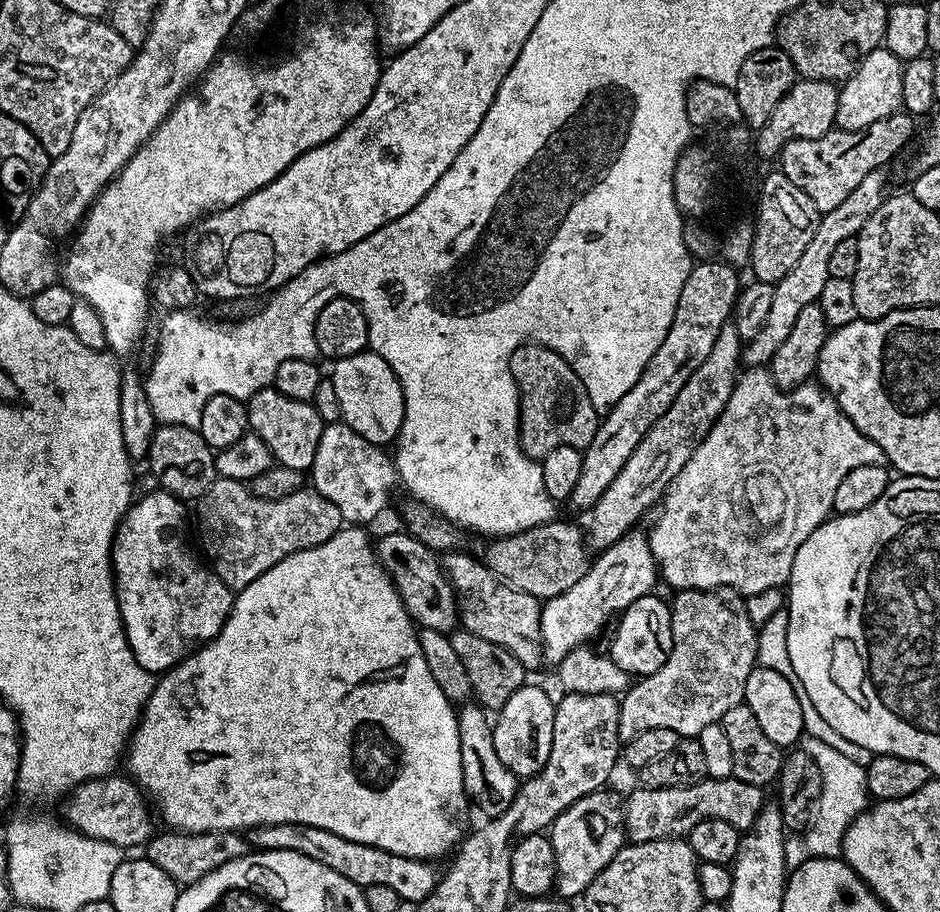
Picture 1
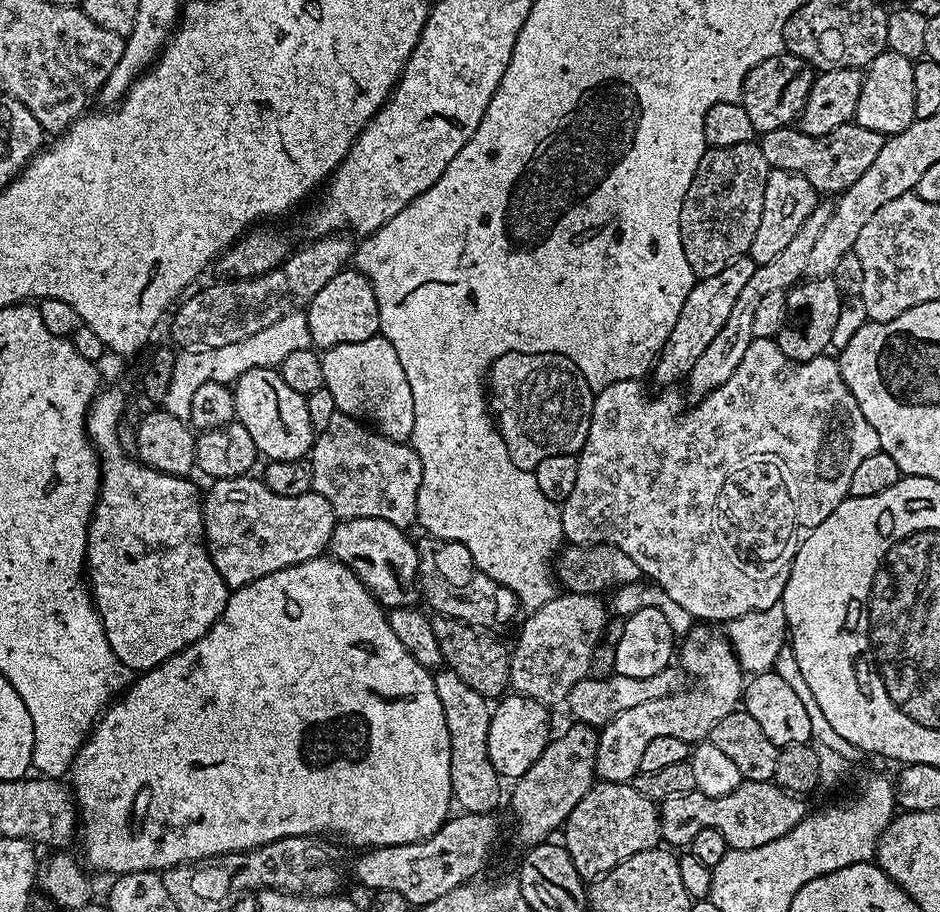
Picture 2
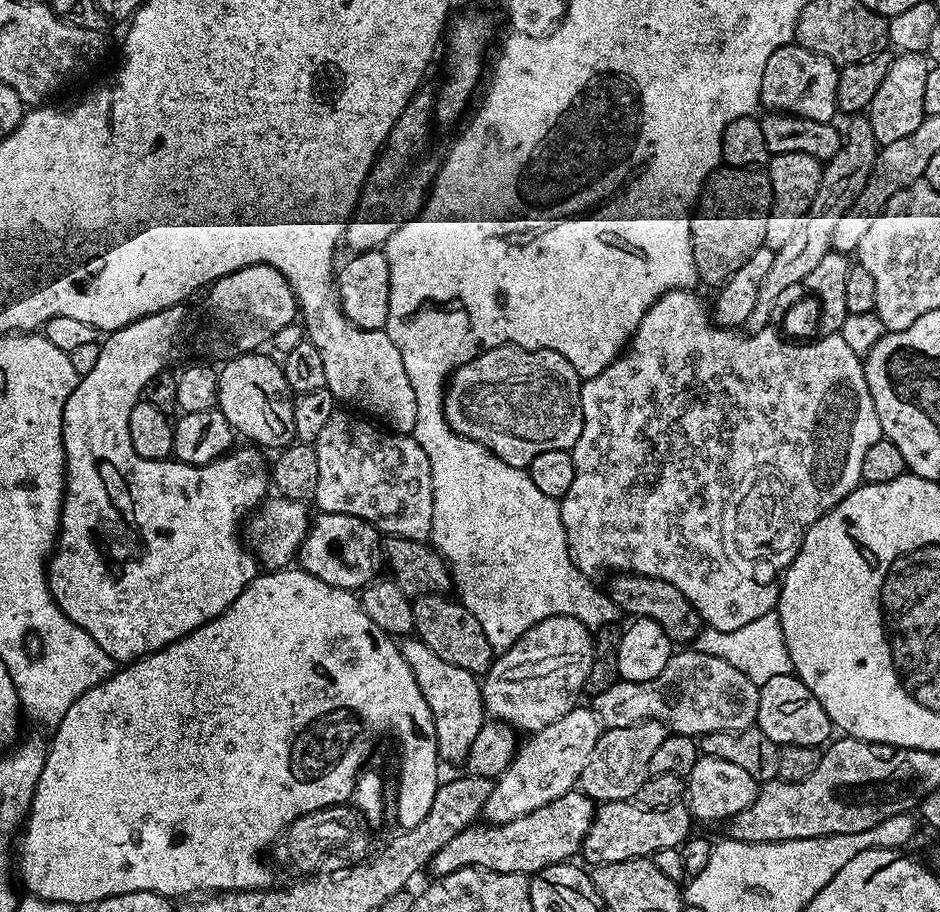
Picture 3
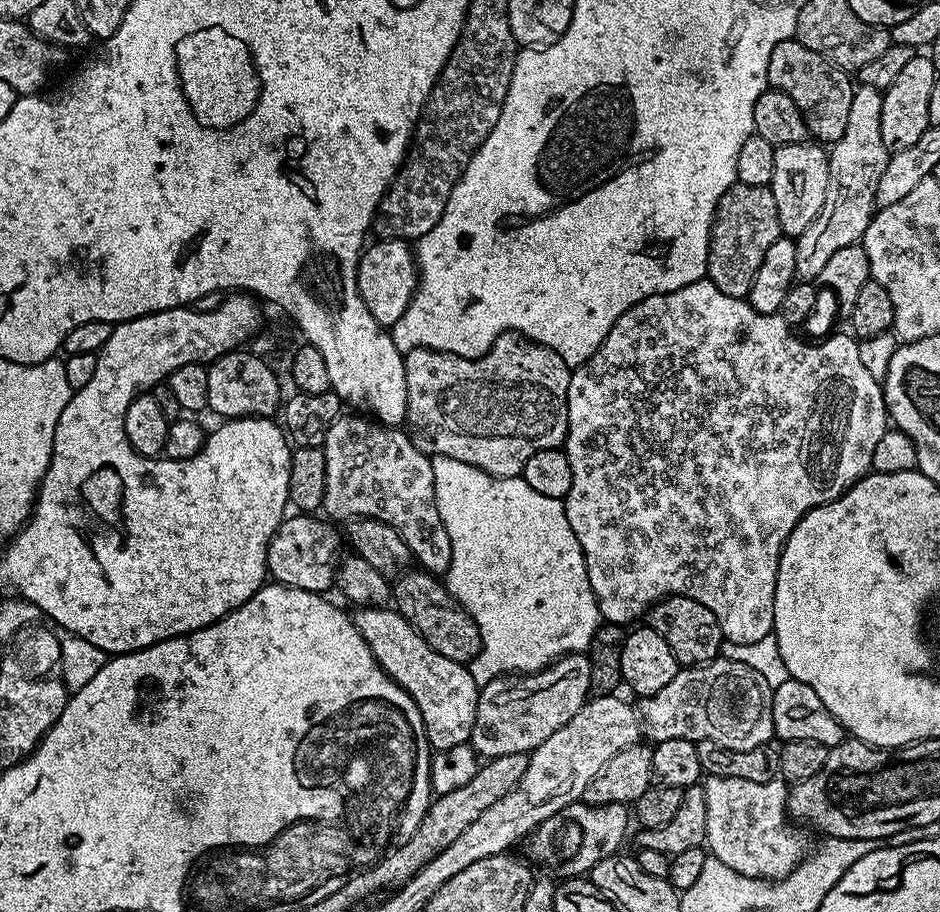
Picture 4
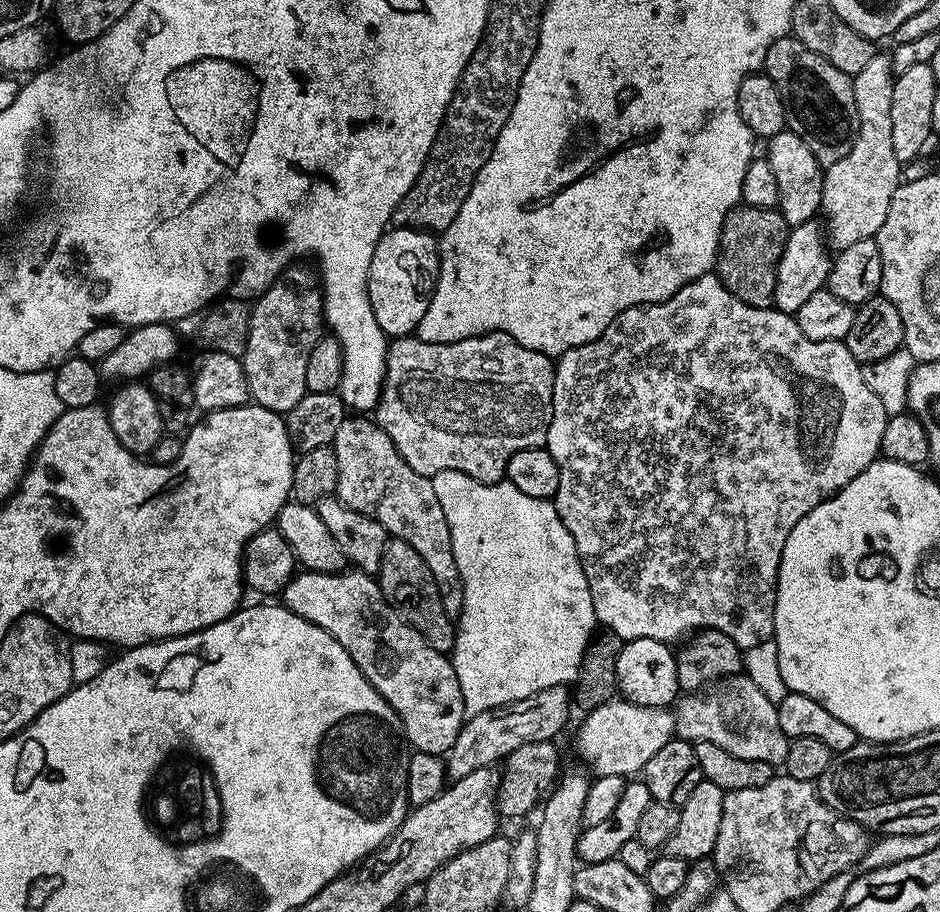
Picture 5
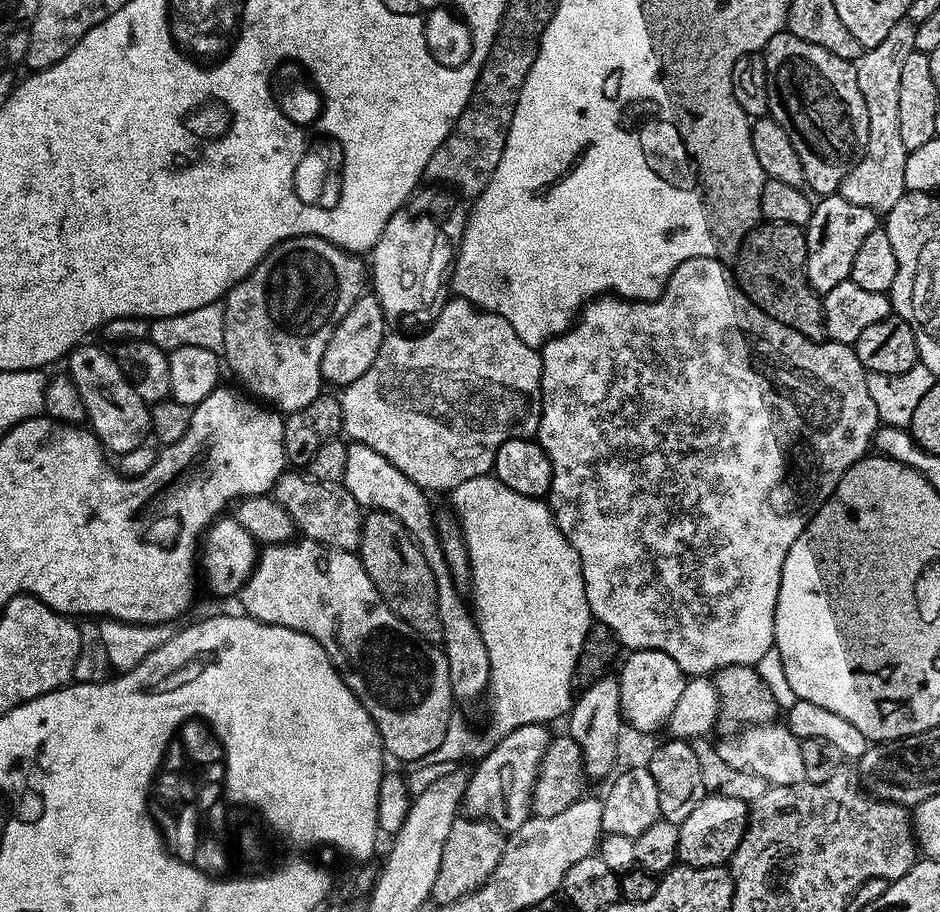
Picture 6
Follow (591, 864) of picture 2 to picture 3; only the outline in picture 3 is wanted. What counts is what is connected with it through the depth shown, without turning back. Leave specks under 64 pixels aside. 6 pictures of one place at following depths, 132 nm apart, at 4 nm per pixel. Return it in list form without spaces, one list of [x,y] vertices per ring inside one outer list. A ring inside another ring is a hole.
[[[632,800],[603,802],[597,807],[596,817],[584,839],[582,856],[592,866],[650,858],[658,850],[680,848],[693,831],[692,824],[694,817],[684,802],[668,808],[641,808]]]

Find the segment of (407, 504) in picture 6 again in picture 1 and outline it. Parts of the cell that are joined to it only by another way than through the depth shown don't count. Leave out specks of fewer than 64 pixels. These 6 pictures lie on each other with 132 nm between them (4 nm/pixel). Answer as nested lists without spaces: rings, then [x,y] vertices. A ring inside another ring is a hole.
[[[337,422],[325,424],[324,433],[318,442],[318,454],[310,469],[310,484],[321,492],[342,514],[345,525],[368,526],[384,512],[392,491],[398,488],[396,466],[391,455],[388,456],[379,444],[366,442],[349,424]]]

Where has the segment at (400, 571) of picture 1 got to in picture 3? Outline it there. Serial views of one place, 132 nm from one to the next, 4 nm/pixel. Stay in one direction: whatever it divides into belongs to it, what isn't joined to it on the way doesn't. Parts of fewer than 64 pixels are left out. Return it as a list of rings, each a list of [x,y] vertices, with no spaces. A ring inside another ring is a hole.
[[[320,512],[309,523],[308,533],[302,542],[298,553],[298,567],[300,571],[326,582],[332,588],[346,588],[359,590],[366,584],[377,579],[379,568],[382,568],[382,536],[373,524],[368,524],[362,518],[354,518],[346,514],[330,514]]]

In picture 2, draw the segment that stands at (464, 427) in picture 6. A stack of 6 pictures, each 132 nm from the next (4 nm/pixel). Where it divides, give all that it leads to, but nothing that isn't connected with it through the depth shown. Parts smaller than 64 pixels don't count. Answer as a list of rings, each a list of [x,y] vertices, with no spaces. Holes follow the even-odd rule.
[[[507,352],[496,360],[494,376],[495,372],[497,386],[512,392],[512,396],[502,397],[500,404],[513,416],[513,420],[499,421],[498,427],[504,435],[506,450],[514,466],[532,472],[542,458],[570,456],[584,449],[586,434],[590,430],[594,390],[567,358],[557,352]]]

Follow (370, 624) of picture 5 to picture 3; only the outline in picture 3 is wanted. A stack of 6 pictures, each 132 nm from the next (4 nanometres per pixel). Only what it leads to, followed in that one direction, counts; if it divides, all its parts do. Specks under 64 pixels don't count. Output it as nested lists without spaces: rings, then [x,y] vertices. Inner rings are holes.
[[[408,638],[400,644],[402,658],[410,666],[414,678],[418,682],[418,690],[422,690],[422,698],[426,698],[426,706],[430,706],[430,714],[436,719],[436,750],[441,761],[448,764],[463,765],[470,753],[474,738],[482,730],[486,713],[484,710],[484,694],[481,681],[473,672],[462,670],[462,666],[438,658],[426,642]]]

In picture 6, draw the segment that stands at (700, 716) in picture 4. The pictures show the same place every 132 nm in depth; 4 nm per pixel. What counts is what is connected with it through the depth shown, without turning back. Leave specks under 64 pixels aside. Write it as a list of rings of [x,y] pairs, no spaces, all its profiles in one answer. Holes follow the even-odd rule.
[[[787,723],[753,724],[742,731],[745,732],[715,745],[721,764],[734,766],[734,770],[758,774],[758,778],[770,786],[805,783],[806,765],[802,762],[801,740],[788,729]]]

